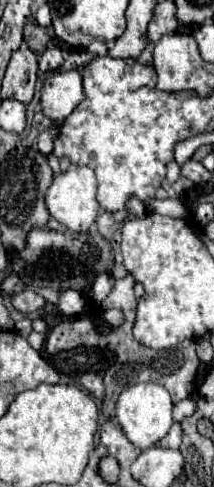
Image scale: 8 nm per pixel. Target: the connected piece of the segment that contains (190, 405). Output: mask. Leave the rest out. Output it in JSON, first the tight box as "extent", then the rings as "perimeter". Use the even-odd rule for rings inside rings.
{"extent":[173,399,195,423],"perimeter":[[[183,399],[183,401],[179,401],[179,403],[173,407],[173,421],[181,423],[181,421],[183,421],[185,417],[189,417],[193,411],[195,411],[193,399]]]}

